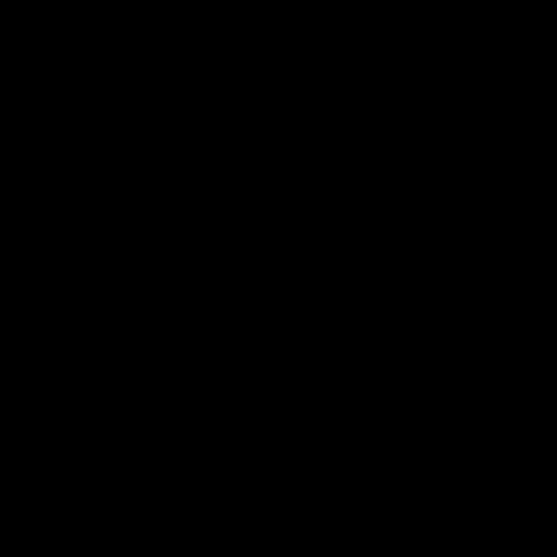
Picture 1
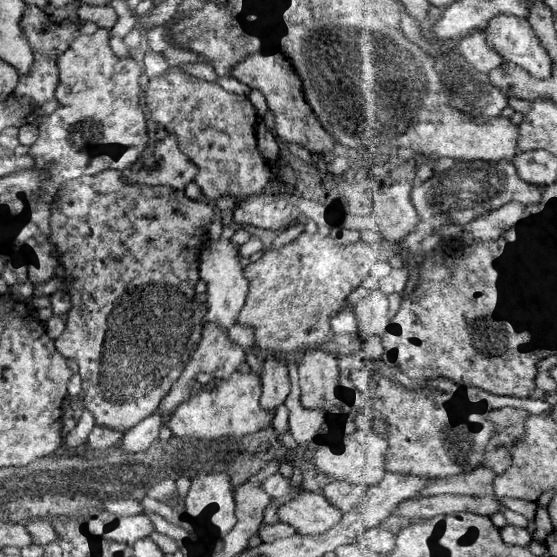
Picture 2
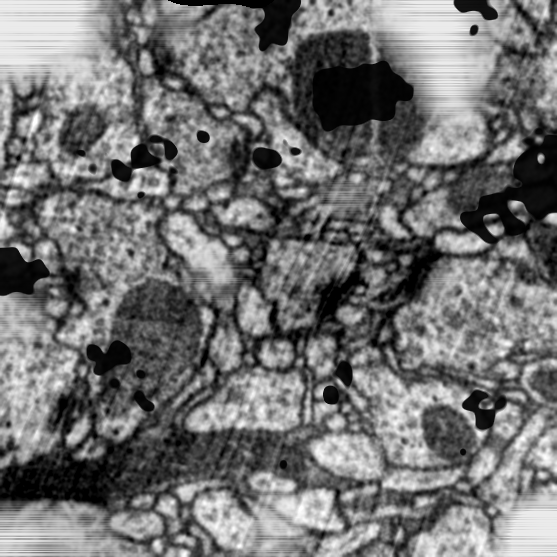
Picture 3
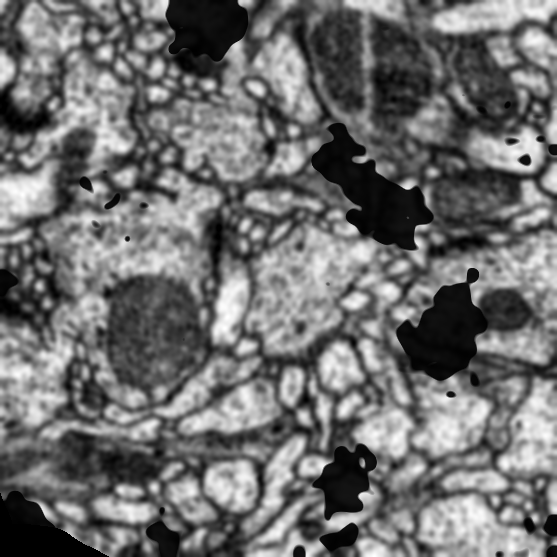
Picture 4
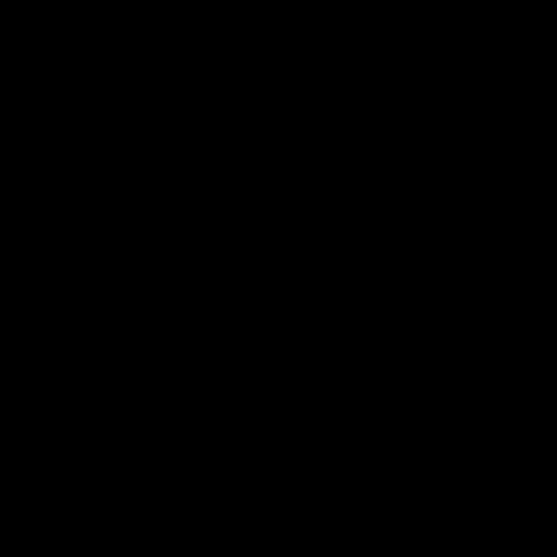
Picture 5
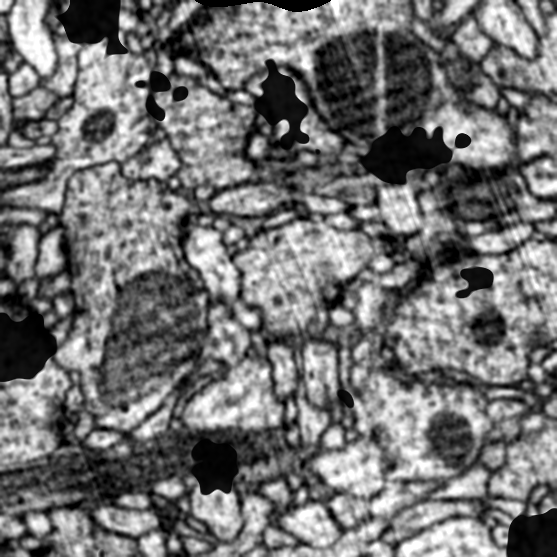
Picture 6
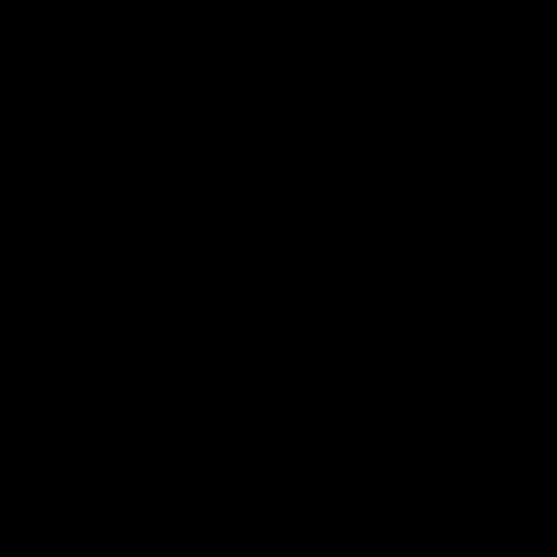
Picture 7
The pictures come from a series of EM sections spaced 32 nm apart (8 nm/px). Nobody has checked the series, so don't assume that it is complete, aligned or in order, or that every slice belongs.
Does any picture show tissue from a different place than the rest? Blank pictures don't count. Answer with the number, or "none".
none

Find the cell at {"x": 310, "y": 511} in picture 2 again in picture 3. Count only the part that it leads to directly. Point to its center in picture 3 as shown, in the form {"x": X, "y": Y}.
{"x": 319, "y": 508}

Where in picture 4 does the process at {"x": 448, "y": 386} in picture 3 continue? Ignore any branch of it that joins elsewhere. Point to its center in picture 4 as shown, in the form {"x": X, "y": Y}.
{"x": 452, "y": 417}

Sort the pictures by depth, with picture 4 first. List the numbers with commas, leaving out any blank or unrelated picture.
4, 2, 6, 3

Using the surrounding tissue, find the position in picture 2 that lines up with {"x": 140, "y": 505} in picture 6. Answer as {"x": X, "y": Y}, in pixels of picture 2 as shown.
{"x": 136, "y": 511}

